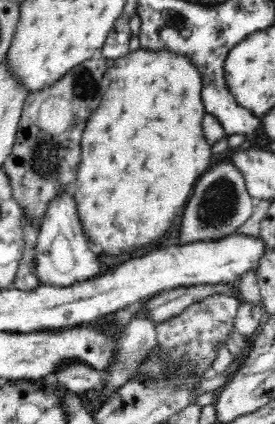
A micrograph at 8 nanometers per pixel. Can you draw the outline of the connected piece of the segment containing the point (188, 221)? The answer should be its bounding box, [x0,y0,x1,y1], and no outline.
[183,162,256,241]

